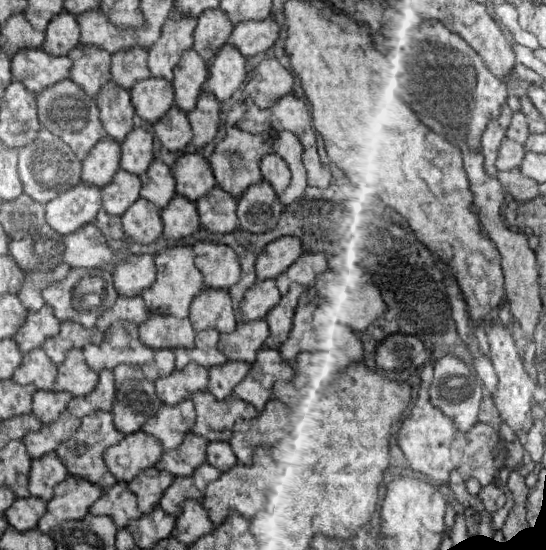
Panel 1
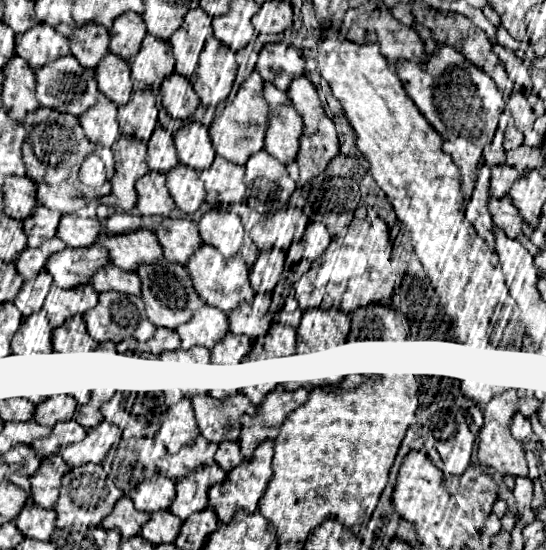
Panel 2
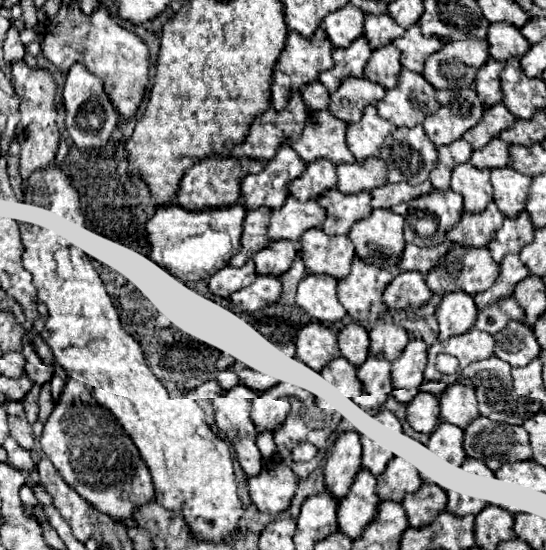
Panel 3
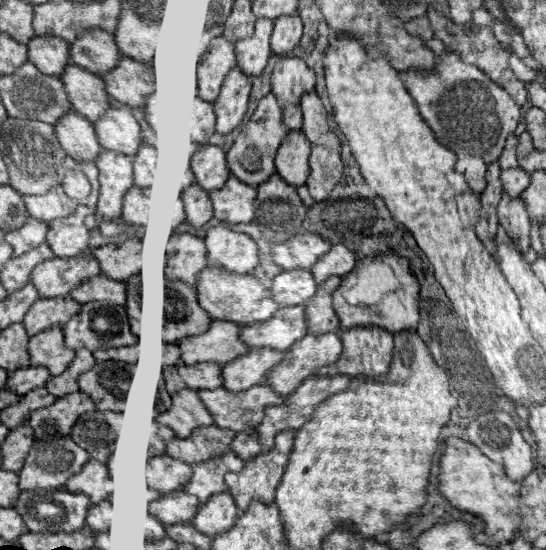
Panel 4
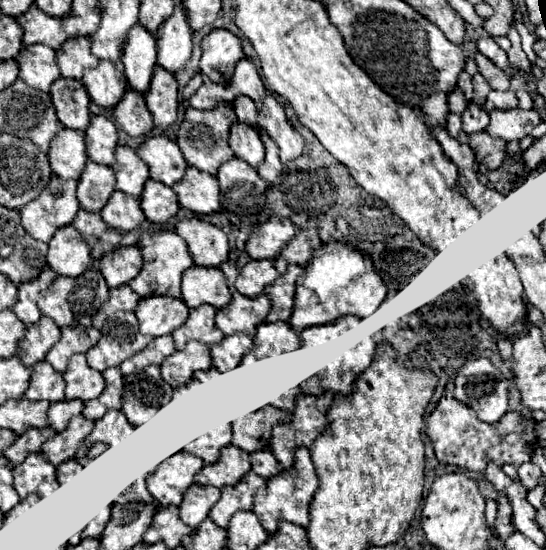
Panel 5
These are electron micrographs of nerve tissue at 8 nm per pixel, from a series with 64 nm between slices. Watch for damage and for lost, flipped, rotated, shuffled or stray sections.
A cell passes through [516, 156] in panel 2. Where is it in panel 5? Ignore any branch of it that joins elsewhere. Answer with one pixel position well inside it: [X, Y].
[505, 101]

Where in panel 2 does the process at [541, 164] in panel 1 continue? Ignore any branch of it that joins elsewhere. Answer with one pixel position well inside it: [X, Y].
[531, 193]

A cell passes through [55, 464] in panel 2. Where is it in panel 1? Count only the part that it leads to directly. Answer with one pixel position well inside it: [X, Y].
[47, 472]

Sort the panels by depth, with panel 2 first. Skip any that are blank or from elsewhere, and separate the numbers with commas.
2, 4, 3, 5, 1

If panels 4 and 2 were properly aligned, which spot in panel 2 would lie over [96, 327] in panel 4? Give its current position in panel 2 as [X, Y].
[118, 321]

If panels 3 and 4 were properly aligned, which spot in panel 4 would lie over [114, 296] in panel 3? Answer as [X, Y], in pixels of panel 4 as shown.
[425, 263]

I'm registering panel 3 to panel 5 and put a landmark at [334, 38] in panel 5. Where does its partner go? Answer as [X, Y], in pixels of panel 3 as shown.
[156, 473]

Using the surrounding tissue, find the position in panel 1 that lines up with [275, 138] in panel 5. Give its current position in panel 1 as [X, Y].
[305, 167]

